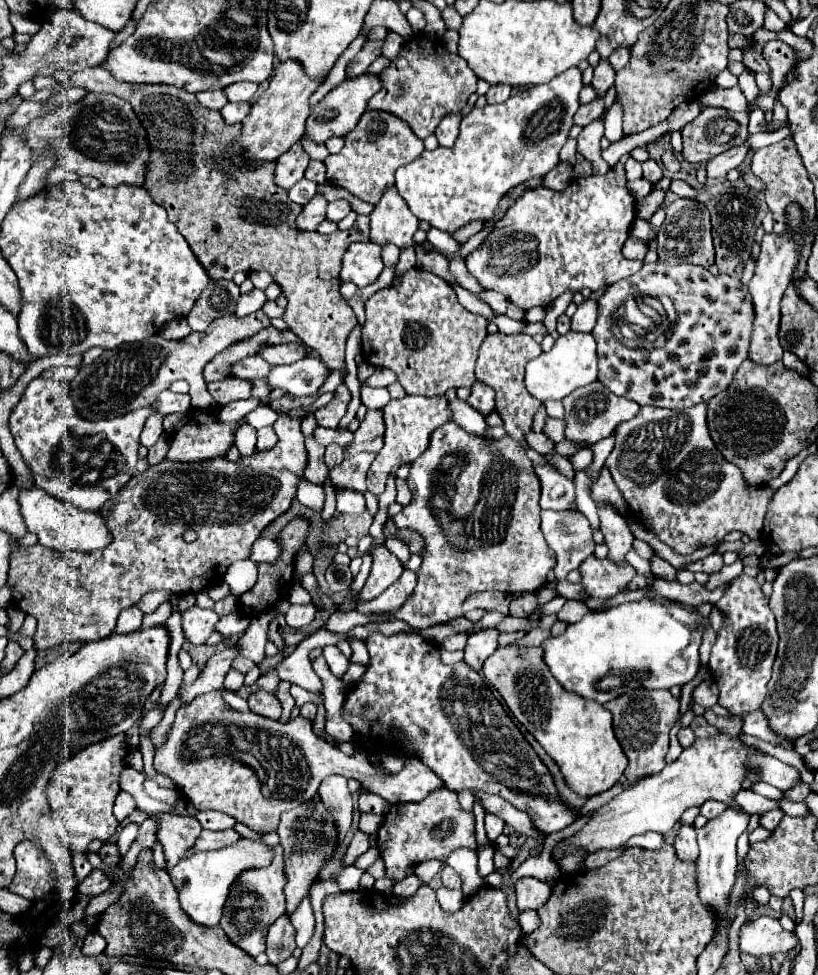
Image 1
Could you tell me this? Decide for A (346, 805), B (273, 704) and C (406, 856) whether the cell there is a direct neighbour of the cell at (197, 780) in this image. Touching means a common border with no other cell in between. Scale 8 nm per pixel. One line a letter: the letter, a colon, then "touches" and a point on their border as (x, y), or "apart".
A: touches (331, 775)
B: touches (264, 715)
C: touches (422, 800)

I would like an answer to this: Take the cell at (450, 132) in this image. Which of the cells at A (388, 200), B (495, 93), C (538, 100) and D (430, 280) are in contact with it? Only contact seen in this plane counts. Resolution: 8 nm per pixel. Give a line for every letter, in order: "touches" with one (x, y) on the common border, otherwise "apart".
A: apart
B: apart
C: touches (456, 138)
D: apart

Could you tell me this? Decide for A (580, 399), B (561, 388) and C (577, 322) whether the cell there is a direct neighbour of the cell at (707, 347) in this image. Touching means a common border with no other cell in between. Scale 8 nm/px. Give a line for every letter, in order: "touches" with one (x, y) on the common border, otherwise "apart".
A: touches (618, 395)
B: touches (597, 353)
C: touches (598, 316)

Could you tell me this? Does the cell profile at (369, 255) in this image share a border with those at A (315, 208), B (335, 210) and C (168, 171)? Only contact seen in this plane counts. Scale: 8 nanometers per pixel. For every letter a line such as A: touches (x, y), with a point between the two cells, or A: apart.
A: apart
B: apart
C: touches (344, 254)

